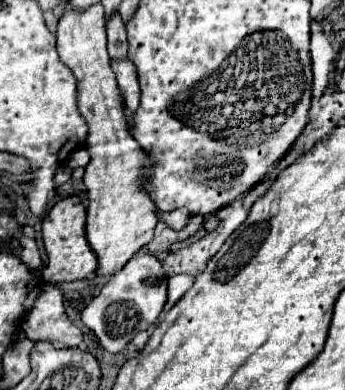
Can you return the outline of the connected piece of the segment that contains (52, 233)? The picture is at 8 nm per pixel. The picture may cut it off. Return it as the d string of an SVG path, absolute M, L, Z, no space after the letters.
M77 195L65 197L59 203L53 205L53 209L47 213L43 221L43 243L49 255L49 263L43 269L43 279L51 283L59 281L75 281L75 279L87 279L97 271L97 255L91 249L87 235L85 235L85 205Z

